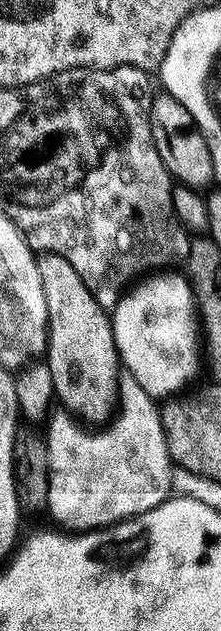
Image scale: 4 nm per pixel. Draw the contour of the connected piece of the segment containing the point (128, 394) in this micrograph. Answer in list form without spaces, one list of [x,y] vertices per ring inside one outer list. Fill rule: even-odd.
[[[119,377],[116,413],[101,428],[87,428],[69,410],[58,408],[45,423],[44,437],[48,452],[48,492],[44,505],[58,521],[55,523],[71,531],[109,528],[116,522],[148,512],[171,497],[175,467],[170,461],[162,412],[156,399],[144,392],[132,377]]]

